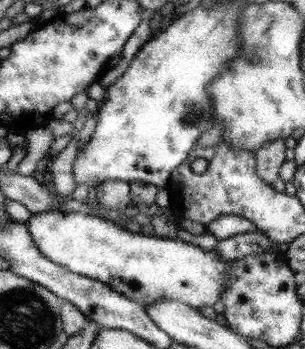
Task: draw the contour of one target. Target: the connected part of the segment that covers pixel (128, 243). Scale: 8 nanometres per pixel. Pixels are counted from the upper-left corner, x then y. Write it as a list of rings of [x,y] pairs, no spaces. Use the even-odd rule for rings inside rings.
[[[44,211],[33,214],[24,222],[38,250],[48,260],[65,266],[70,272],[106,283],[118,293],[140,303],[142,307],[160,301],[160,299],[174,299],[200,310],[203,306],[214,306],[220,300],[220,293],[224,291],[230,260],[222,260],[215,250],[205,251],[192,243],[180,239],[172,240],[153,235],[135,233],[119,226],[114,219],[82,214],[81,212]]]

